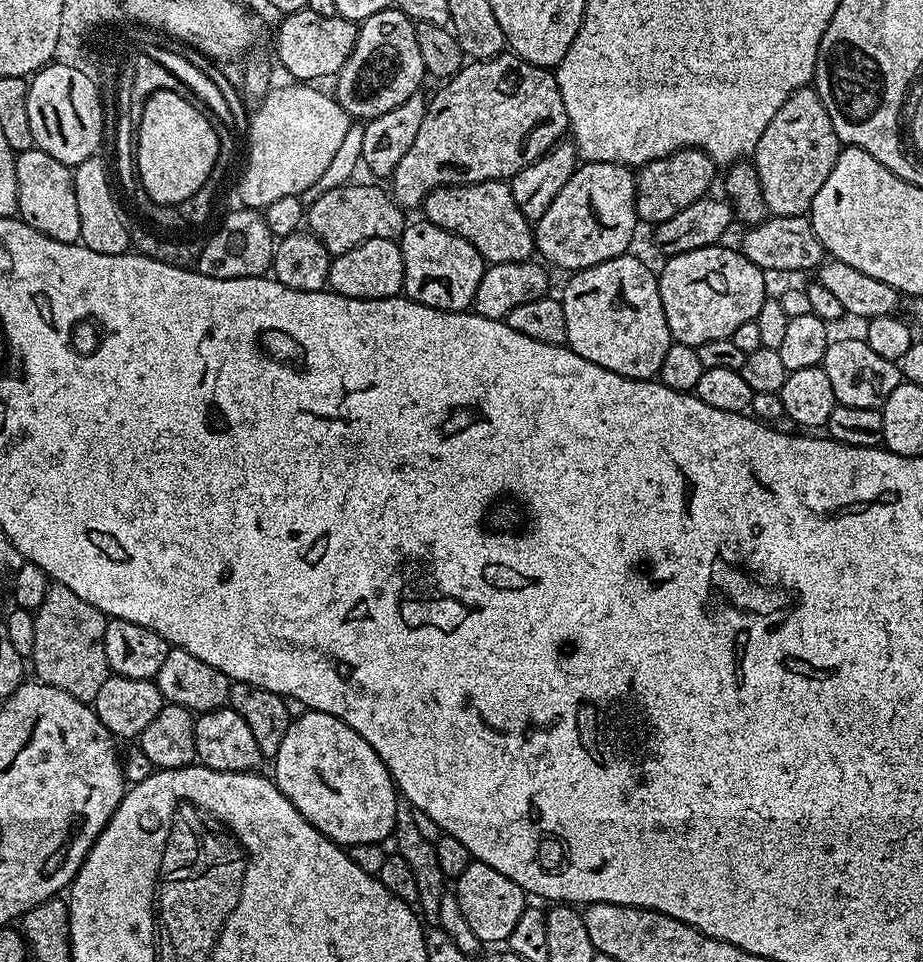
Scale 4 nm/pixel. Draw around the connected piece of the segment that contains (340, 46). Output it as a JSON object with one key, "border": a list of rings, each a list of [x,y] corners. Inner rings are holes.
{"border":[[[308,7],[297,12],[289,12],[281,20],[284,21],[276,32],[274,56],[279,67],[281,64],[292,75],[289,77],[293,81],[308,82],[320,80],[323,76],[335,77],[354,50],[358,31],[355,20],[347,20],[338,15],[314,14]]]}

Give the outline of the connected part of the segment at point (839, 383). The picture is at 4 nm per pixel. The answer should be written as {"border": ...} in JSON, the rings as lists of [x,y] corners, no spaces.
{"border":[[[863,338],[833,339],[824,355],[822,367],[826,370],[826,378],[830,378],[836,403],[842,406],[883,409],[886,398],[890,398],[890,394],[894,394],[894,390],[902,382],[899,363],[881,358],[877,352],[870,350],[868,341]]]}

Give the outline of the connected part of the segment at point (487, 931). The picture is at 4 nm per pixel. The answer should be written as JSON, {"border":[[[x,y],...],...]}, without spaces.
{"border":[[[473,862],[462,870],[460,876],[455,877],[454,893],[461,907],[462,915],[466,918],[474,934],[479,938],[481,945],[503,945],[510,938],[514,925],[518,918],[522,918],[526,907],[526,893],[506,874],[498,874],[494,866],[486,866],[479,862]]]}

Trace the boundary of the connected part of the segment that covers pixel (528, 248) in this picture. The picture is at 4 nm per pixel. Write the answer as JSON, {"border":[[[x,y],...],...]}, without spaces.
{"border":[[[487,180],[481,184],[451,184],[436,188],[422,205],[423,219],[450,234],[466,238],[488,264],[522,262],[533,255],[536,237],[533,225],[518,210],[511,183]]]}

